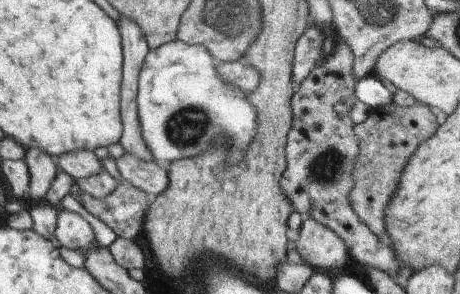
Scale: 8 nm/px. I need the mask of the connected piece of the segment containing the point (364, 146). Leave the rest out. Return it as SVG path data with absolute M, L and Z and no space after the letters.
M394 102L380 108L372 108L368 119L356 126L361 142L361 156L357 159L357 180L351 194L354 210L379 237L387 232L385 212L396 194L403 170L419 146L439 131L436 110L419 103L411 107L398 107Z

